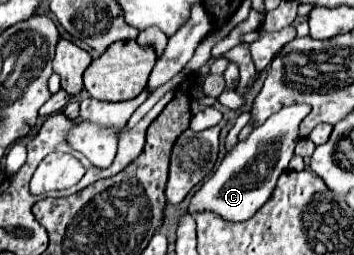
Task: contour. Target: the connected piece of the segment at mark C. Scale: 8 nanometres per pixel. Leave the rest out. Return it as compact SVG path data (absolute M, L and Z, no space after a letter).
M295 104L281 108L267 122L255 128L243 142L237 142L233 150L215 170L213 178L203 182L203 186L193 194L189 204L189 214L215 212L227 222L245 222L273 196L279 176L287 170L293 150L299 142L299 124L311 112L309 104Z

